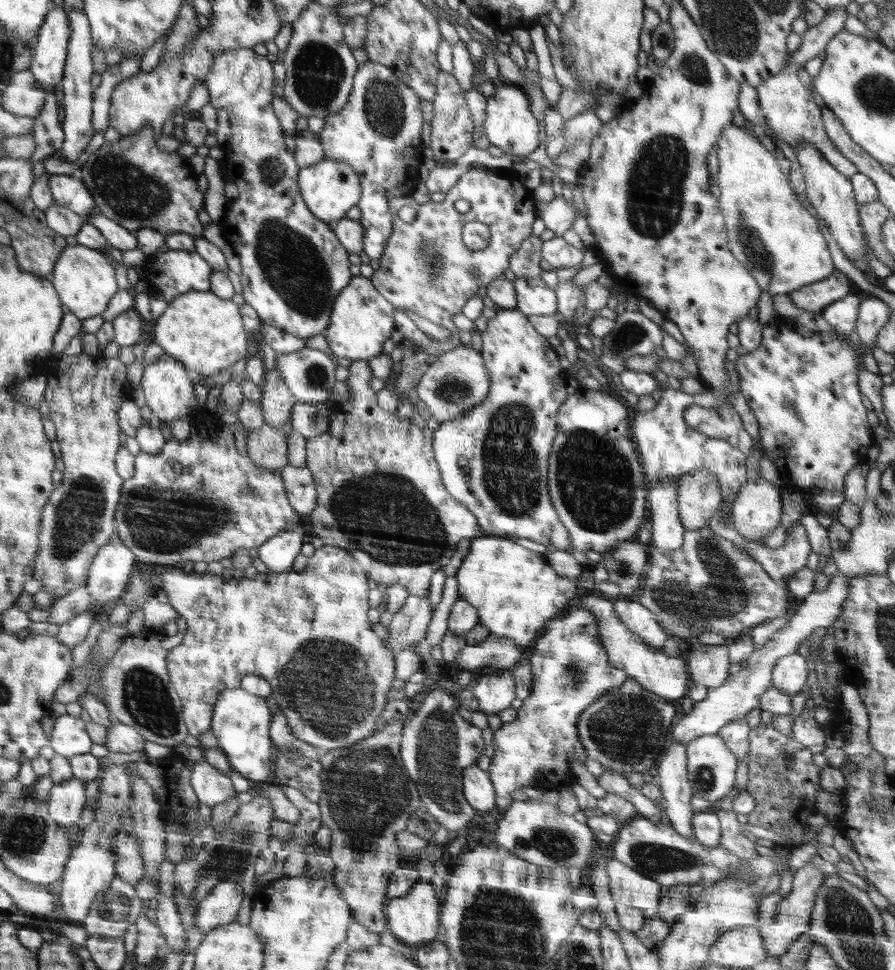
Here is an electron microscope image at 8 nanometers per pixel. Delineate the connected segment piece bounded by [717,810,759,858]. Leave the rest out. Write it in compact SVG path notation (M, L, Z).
M719 810L717 815L722 833L719 845L729 852L733 852L738 858L757 858L759 854L754 847L754 843L742 832L742 824L736 819L736 812L734 810Z

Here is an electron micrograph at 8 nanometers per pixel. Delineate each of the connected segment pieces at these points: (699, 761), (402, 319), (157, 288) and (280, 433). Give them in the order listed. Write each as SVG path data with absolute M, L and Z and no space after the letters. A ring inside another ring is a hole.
M708 733L691 740L687 744L687 779L693 796L700 796L711 803L728 794L734 786L736 763L737 758L721 736Z
M471 166L468 172L461 173L454 186L445 193L446 197L442 202L428 201L425 204L417 203L411 195L389 198L389 211L393 214L393 230L389 240L379 258L380 267L374 271L370 277L376 290L389 302L394 305L393 314L394 324L391 334L392 342L396 348L402 350L401 365L402 369L395 378L395 387L392 389L402 398L408 396L409 392L418 386L423 372L428 365L426 360L430 354L440 356L453 348L461 345L458 327L454 325L452 316L460 314L466 301L473 296L482 294L484 288L495 278L503 276L508 270L509 258L514 254L522 241L531 236L532 223L538 217L537 202L533 198L533 191L525 185L526 177L524 175L514 175L513 173L498 172L483 166ZM460 199L468 200L471 209L468 213L460 213L454 209L454 202ZM410 206L416 210L416 217L413 222L405 223L398 217L400 208ZM467 222L483 222L490 229L489 245L485 249L470 250L462 240L462 228ZM471 268L476 268L477 276L470 273ZM409 312L430 320L434 324L442 325L451 332L448 340L438 342L428 338L420 329L417 328L414 321L408 316Z
M168 250L163 253L159 253L158 256L152 257L152 259L145 259L142 266L146 269L146 272L150 275L150 281L144 281L142 287L148 292L154 291L160 293L167 300L167 303L171 303L174 299L180 295L184 295L188 291L208 291L212 286L212 265L203 257L194 251L185 250Z
M264 424L248 432L248 454L250 460L261 468L280 474L288 465L287 439L282 428Z

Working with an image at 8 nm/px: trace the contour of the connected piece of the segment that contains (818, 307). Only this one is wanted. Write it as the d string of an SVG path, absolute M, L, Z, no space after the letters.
M835 268L828 278L793 290L787 295L790 296L794 306L820 313L830 303L848 295L851 283L852 281L844 273Z

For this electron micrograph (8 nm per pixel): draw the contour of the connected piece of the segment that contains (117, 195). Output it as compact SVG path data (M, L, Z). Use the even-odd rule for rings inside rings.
M151 128L125 136L116 143L104 143L86 159L80 169L80 180L94 196L97 210L106 218L116 221L132 232L150 228L164 236L184 233L194 239L204 238L202 224L198 220L198 210L204 206L204 194L198 192L196 176L192 178L188 162L178 155L177 151L167 153L158 149Z

